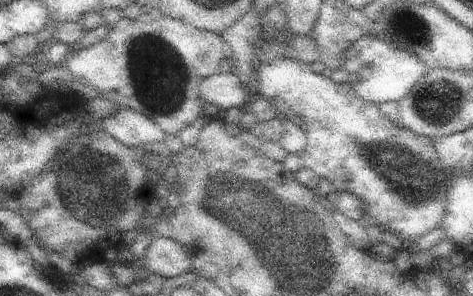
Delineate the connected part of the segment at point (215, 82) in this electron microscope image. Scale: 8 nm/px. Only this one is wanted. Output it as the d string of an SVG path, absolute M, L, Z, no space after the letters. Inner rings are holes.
M235 70L215 73L200 83L198 91L204 103L212 103L226 109L242 107L243 103L253 101L256 96L255 88L246 89Z

